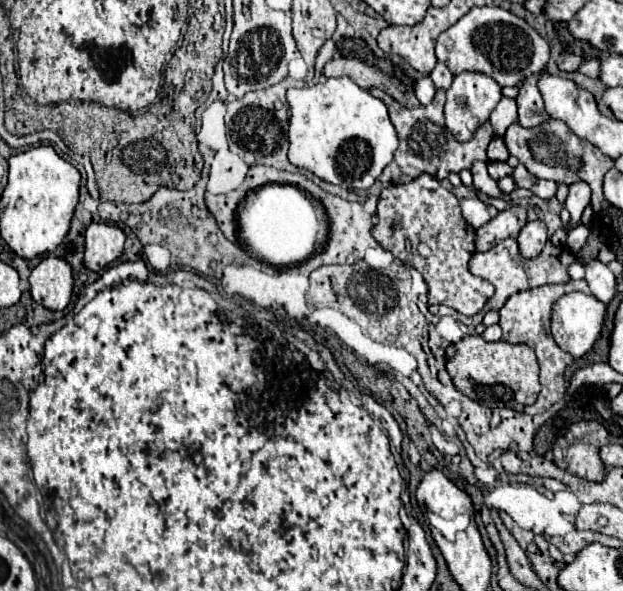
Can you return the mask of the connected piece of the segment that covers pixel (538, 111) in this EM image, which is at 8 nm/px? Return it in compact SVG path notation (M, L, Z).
M540 71L540 73L532 73L530 77L526 77L522 87L520 87L520 93L516 97L518 123L522 127L536 127L548 119L546 109L544 109L544 101L542 101L540 89L538 89L538 79L542 75L544 73Z

